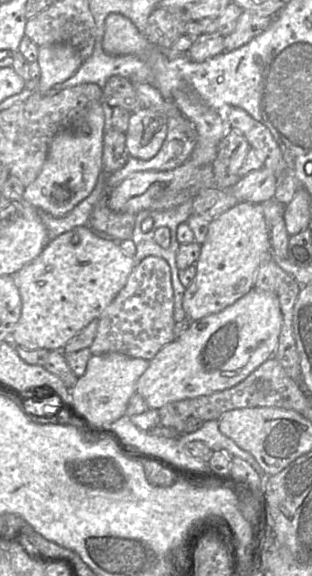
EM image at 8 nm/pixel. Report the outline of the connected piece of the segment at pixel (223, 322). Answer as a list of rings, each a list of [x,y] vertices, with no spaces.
[[[254,287],[222,311],[192,322],[185,333],[164,346],[149,361],[149,367],[138,379],[136,393],[143,397],[149,409],[159,410],[168,403],[208,396],[232,388],[246,379],[270,357],[274,356],[281,327],[282,313],[278,296],[274,292]]]

